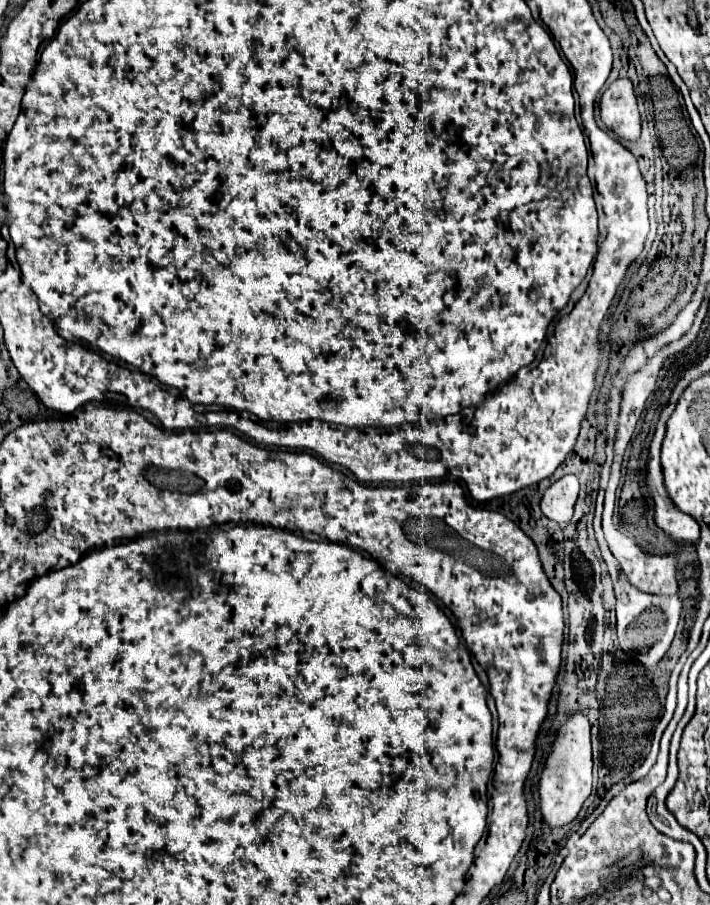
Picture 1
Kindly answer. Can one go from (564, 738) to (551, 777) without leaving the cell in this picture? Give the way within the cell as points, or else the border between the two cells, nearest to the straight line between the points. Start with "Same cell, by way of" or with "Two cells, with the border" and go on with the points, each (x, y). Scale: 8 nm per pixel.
Same cell, by way of (558, 758)

